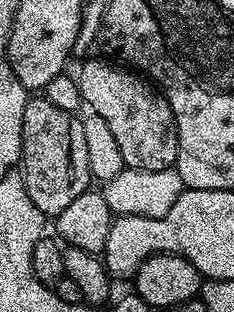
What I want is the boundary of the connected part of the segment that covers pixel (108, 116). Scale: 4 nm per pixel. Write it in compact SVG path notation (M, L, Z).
M101 59L86 61L76 72L83 103L111 127L127 168L164 170L173 167L178 158L178 133L170 103L141 75Z

